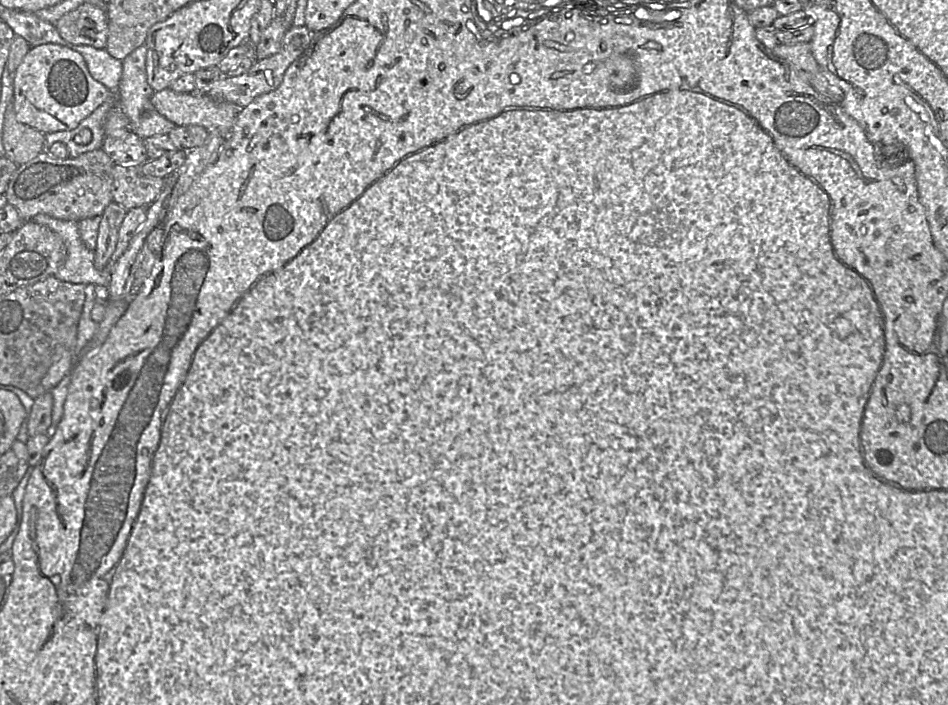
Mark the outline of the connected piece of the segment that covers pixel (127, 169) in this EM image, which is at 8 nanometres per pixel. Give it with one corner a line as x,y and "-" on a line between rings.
115,164
113,168
113,202
127,211
147,208
164,187
164,178
143,175
139,167

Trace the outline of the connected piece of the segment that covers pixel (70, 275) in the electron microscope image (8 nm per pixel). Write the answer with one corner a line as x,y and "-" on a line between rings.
37,214
30,221
49,227
61,236
66,245
66,260
54,275
57,279
73,284
109,286
109,267
102,270
95,267
95,252
83,243
77,221
61,220
46,214

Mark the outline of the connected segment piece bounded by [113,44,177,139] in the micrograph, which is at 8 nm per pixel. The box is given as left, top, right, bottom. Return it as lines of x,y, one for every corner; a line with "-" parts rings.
143,44
138,47
122,61
122,76
119,87
113,99
117,106
126,114
130,120
129,131
141,139
156,135
168,134
177,125
161,115
152,105
151,97
155,91
148,83
146,71
147,47

